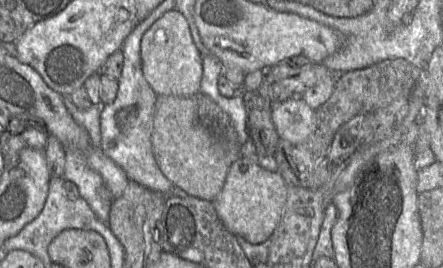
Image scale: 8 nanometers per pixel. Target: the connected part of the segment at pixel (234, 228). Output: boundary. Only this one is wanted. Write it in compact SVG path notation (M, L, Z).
M240 157L230 166L224 186L212 203L219 219L230 233L251 244L261 244L272 236L280 222L286 204L287 188L288 185L278 171L267 171L257 163Z

